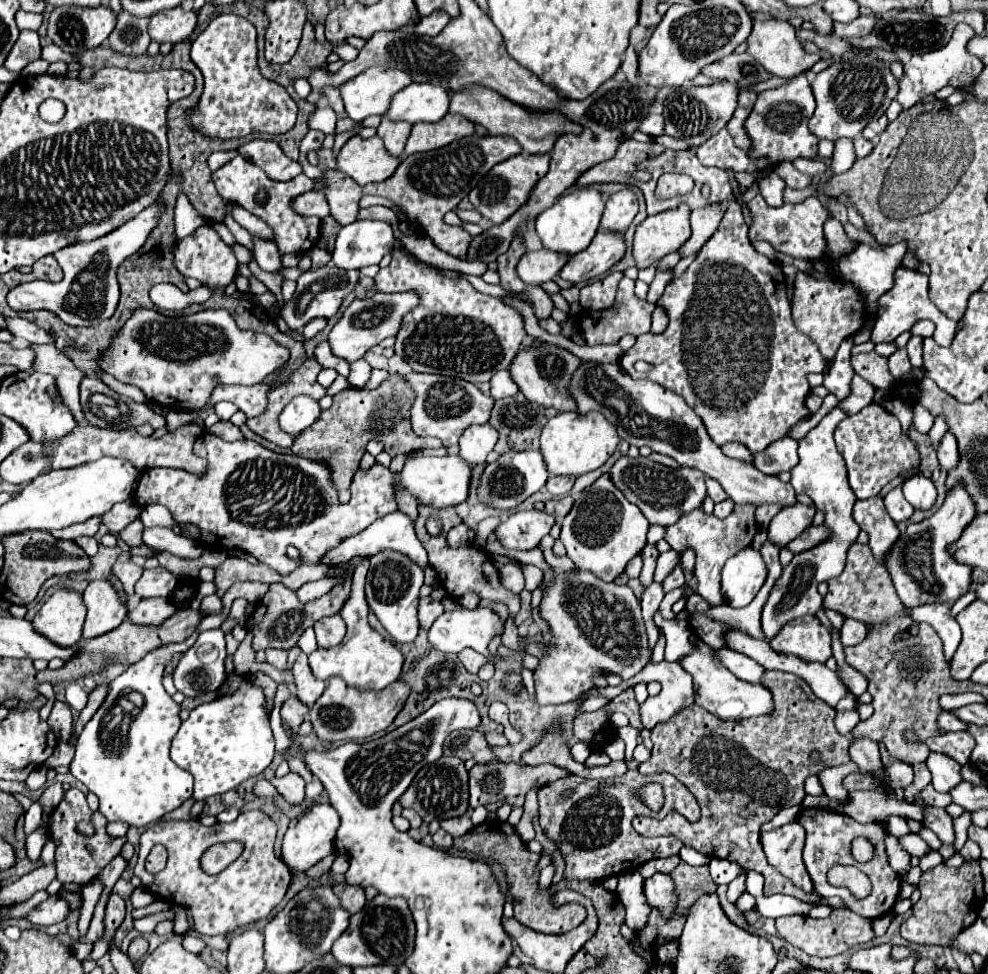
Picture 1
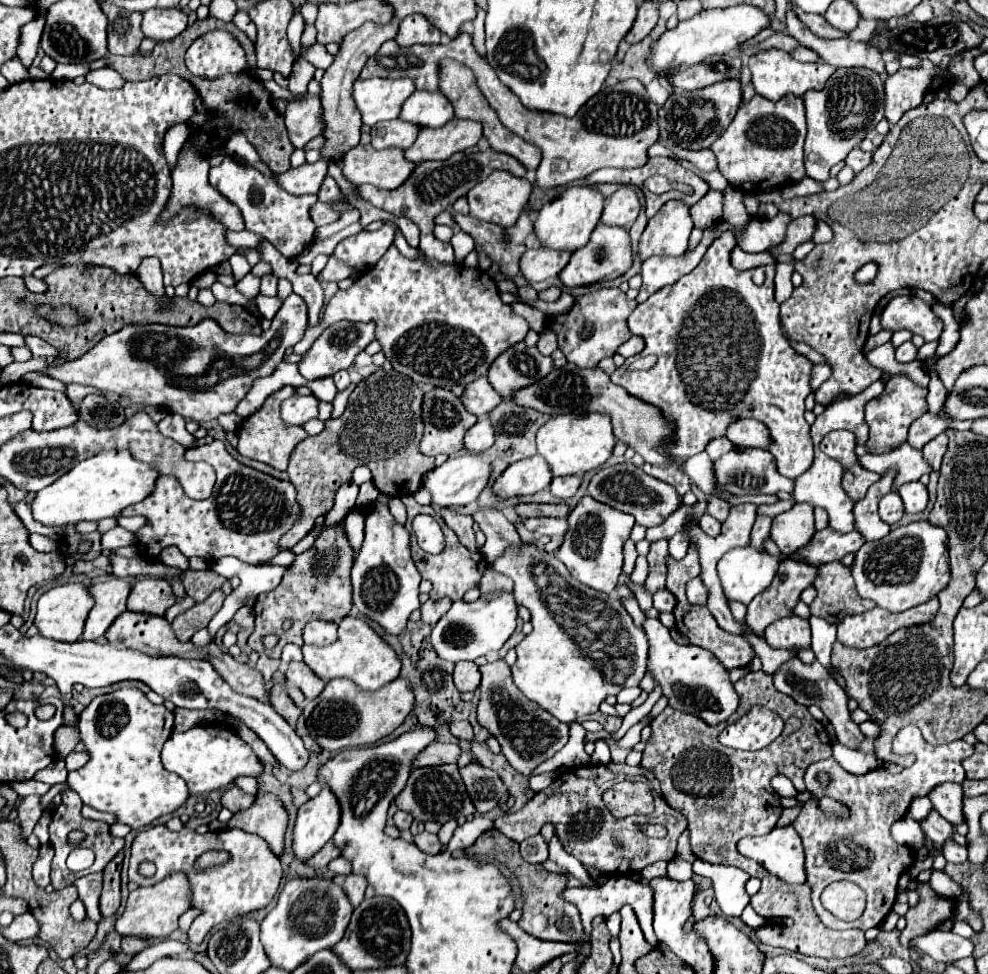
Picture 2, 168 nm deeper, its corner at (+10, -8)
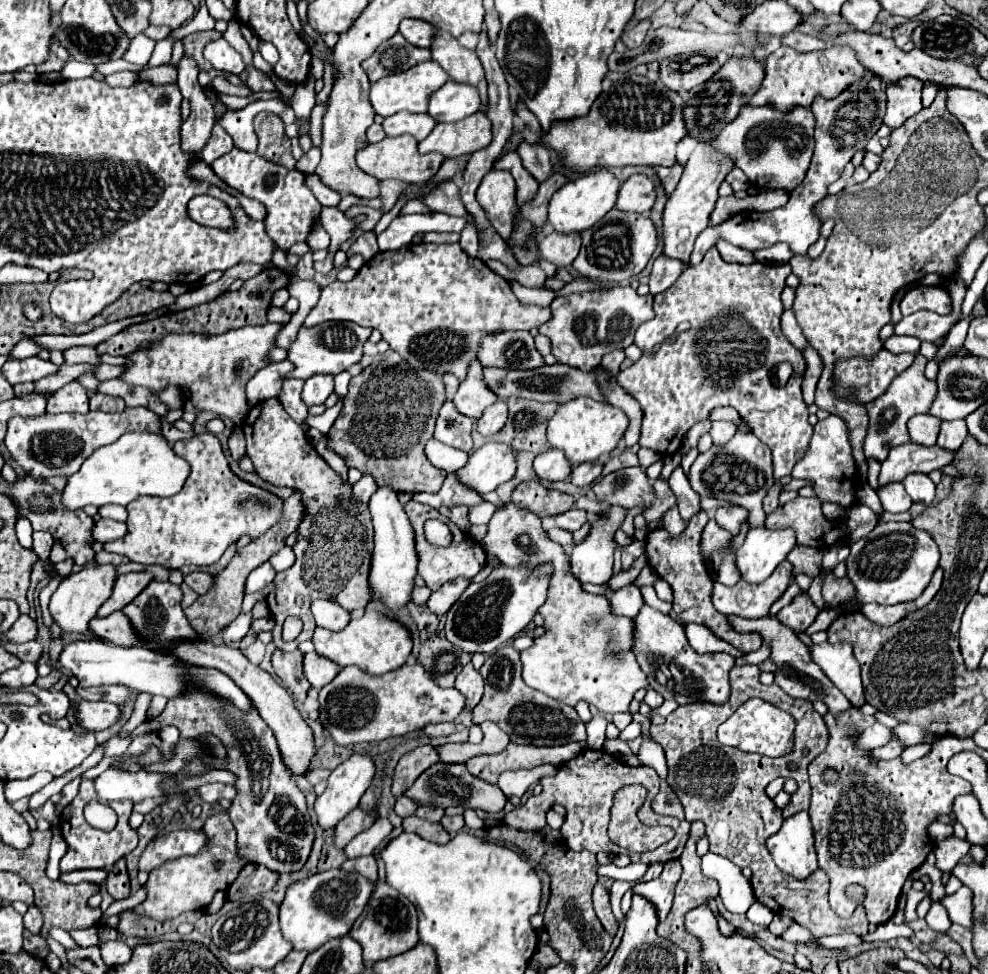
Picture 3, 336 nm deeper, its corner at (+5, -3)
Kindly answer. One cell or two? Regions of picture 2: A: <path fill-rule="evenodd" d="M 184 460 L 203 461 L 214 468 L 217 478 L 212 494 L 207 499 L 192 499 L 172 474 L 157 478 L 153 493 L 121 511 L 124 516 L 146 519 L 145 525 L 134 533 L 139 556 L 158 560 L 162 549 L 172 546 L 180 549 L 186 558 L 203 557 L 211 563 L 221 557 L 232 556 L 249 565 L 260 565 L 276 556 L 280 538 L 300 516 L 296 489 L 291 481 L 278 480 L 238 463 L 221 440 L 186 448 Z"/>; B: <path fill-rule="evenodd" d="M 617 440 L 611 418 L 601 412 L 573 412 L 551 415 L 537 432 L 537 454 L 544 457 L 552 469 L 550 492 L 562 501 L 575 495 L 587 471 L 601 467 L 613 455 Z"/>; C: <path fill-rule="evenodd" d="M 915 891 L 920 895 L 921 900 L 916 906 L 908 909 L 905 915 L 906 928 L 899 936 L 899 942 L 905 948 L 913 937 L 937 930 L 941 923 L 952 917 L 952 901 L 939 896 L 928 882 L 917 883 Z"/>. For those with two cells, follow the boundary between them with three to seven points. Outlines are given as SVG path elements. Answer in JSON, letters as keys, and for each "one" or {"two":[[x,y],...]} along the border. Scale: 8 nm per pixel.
{"A":"one","B":{"two":[[553,476],[571,474],[579,474],[581,476]]},"C":"one"}

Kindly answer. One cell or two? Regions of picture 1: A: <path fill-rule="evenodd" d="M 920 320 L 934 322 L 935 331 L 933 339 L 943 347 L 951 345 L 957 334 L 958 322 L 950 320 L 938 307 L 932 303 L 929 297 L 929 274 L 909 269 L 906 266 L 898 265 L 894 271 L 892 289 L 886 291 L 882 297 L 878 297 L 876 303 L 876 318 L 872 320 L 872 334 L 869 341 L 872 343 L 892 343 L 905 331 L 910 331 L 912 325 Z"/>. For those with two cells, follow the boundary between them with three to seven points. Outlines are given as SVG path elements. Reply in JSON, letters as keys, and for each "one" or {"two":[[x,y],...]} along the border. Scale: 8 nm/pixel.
{"A":"one"}

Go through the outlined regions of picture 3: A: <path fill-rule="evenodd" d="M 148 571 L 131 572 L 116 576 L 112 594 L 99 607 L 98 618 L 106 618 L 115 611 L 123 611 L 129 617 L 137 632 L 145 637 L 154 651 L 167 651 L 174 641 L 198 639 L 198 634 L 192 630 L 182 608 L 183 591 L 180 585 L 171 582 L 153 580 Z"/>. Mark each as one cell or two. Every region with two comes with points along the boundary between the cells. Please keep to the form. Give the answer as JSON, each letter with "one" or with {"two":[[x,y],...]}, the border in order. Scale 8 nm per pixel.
{"A":{"two":[[153,580],[137,595],[122,610]]}}

